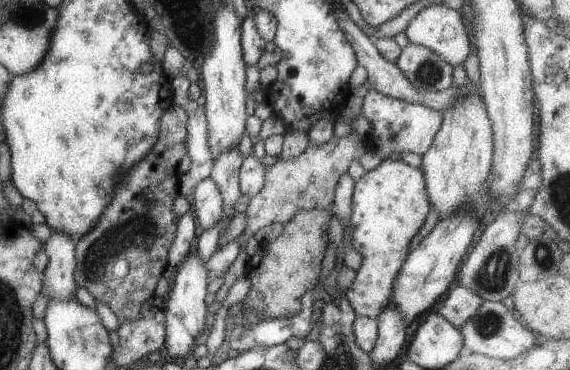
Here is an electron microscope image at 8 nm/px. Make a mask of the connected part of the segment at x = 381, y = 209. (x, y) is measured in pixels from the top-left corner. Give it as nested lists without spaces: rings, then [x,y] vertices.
[[[395,157],[384,158],[374,169],[366,171],[353,182],[351,213],[346,236],[351,248],[362,257],[361,265],[355,272],[353,282],[345,290],[345,297],[356,316],[376,318],[390,304],[391,286],[394,277],[408,254],[410,239],[424,224],[430,204],[426,194],[424,177],[418,167],[411,167]]]

